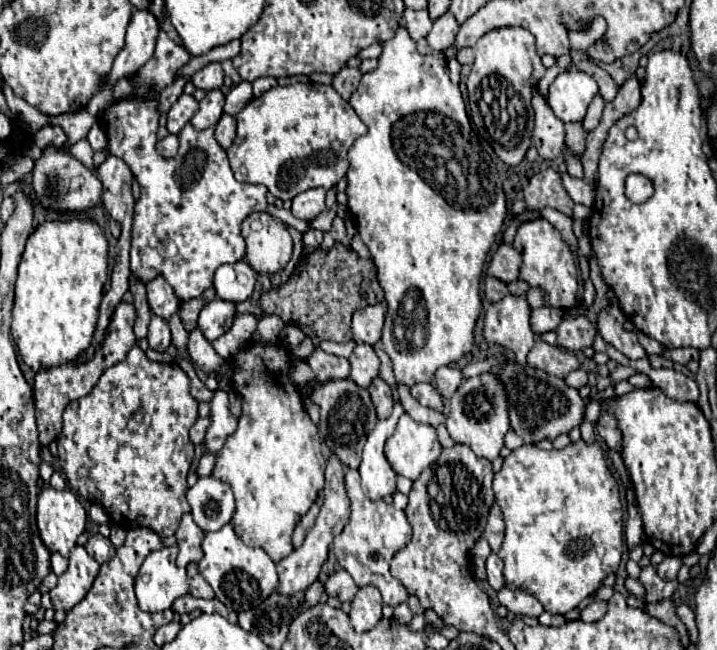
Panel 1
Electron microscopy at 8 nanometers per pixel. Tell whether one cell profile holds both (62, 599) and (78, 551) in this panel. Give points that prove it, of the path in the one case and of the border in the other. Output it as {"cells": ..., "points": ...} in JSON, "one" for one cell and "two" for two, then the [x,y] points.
{"cells":"one","points":[[72,568]]}

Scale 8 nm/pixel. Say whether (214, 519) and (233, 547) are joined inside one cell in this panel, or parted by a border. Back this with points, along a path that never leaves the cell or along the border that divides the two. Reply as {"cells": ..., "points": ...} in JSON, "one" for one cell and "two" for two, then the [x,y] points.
{"cells":"two","points":[[206,533],[216,532],[217,530],[220,530],[223,526],[225,526],[225,524],[230,523]]}

